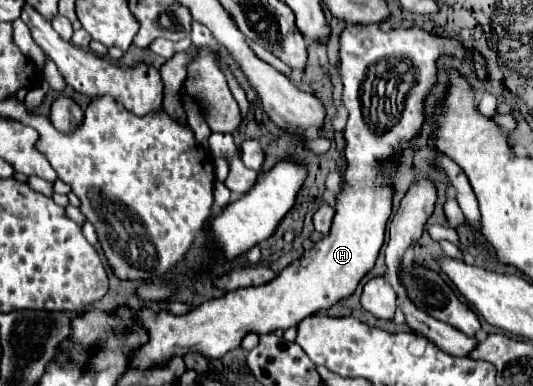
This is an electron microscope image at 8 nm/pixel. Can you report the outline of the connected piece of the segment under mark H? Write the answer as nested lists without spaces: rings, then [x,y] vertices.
[[[348,24],[342,34],[340,34],[340,72],[342,72],[342,102],[348,108],[348,124],[344,128],[344,138],[346,138],[346,148],[344,148],[344,158],[346,158],[346,172],[344,172],[344,184],[340,194],[336,196],[336,214],[332,220],[332,230],[326,238],[316,242],[312,250],[308,250],[300,260],[292,262],[288,268],[284,268],[272,282],[254,286],[254,288],[238,288],[228,292],[222,298],[208,300],[200,306],[196,306],[190,314],[176,316],[166,310],[154,312],[150,308],[140,308],[138,312],[130,308],[118,308],[116,312],[102,312],[102,310],[90,310],[88,314],[80,316],[74,320],[74,330],[72,336],[62,342],[60,348],[70,350],[76,362],[82,362],[86,356],[86,350],[94,348],[102,338],[106,338],[108,328],[114,328],[118,332],[124,330],[124,326],[130,326],[130,322],[138,322],[148,328],[150,332],[150,342],[144,348],[138,348],[134,352],[130,368],[142,368],[146,370],[150,364],[162,364],[170,356],[186,356],[188,352],[200,352],[204,358],[214,360],[222,358],[226,352],[234,350],[240,346],[240,340],[248,332],[256,334],[268,334],[274,330],[286,330],[290,326],[296,326],[302,322],[302,318],[312,316],[316,312],[328,310],[334,306],[340,298],[350,296],[362,276],[374,266],[378,252],[384,244],[384,232],[386,232],[386,222],[392,214],[392,198],[394,198],[394,184],[388,174],[390,164],[398,162],[402,156],[402,142],[404,140],[414,140],[424,124],[424,102],[430,94],[430,90],[436,84],[436,74],[438,74],[438,60],[442,56],[454,56],[460,60],[466,60],[472,64],[476,76],[480,80],[488,80],[488,68],[486,68],[486,58],[476,52],[476,50],[466,50],[458,40],[438,36],[432,32],[426,32],[422,28],[394,28],[394,30],[382,30],[380,26],[374,24]]]

